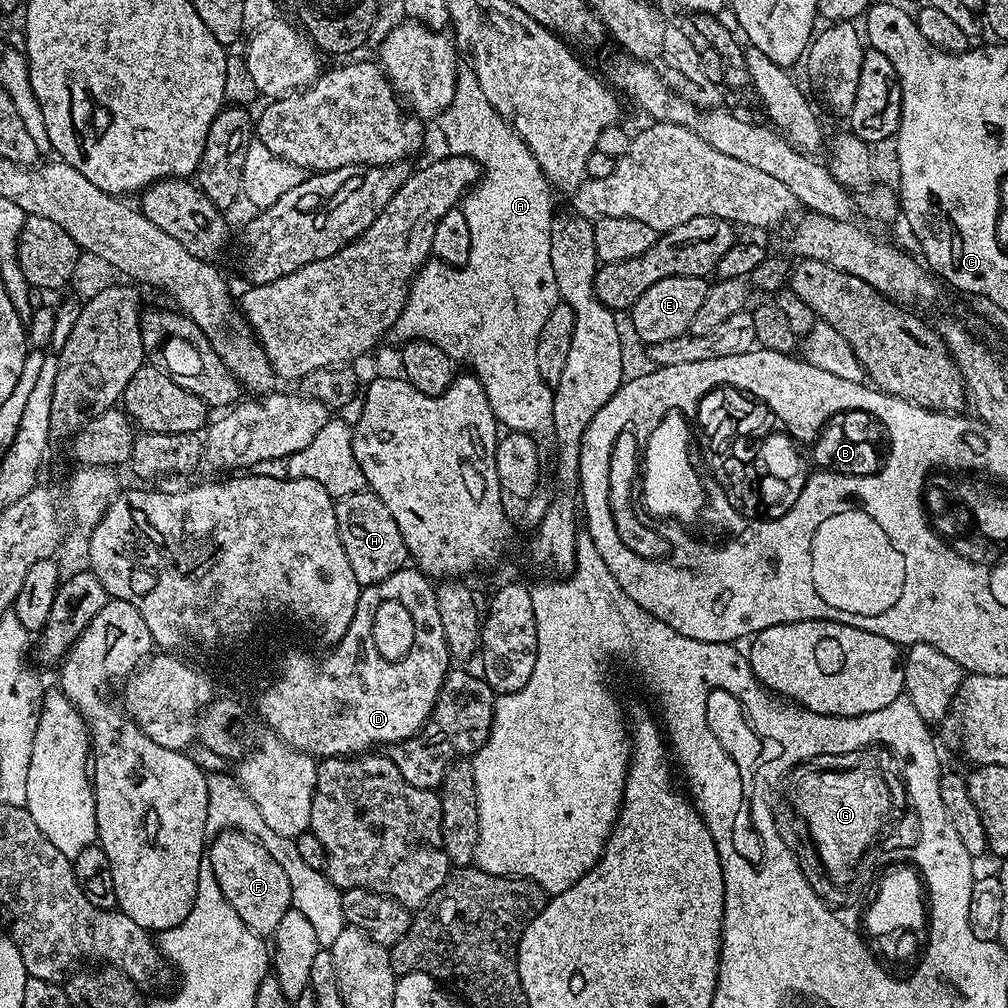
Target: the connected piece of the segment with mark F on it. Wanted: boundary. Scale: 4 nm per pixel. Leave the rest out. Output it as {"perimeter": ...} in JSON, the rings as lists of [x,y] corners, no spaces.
{"perimeter":[[[225,830],[215,833],[213,842],[206,852],[207,863],[216,876],[217,884],[226,902],[237,912],[250,931],[268,938],[289,908],[293,907],[288,872],[274,859],[257,840],[239,830]]]}

